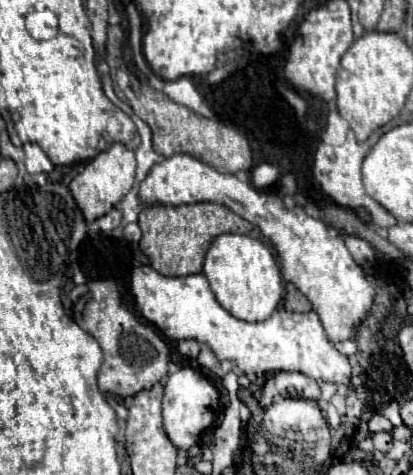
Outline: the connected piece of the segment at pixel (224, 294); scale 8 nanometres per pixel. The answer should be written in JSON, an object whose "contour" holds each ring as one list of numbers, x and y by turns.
{"contour":[[220,234,206,252,202,274,210,282,210,290,220,306,244,322,266,320,284,296,284,280,272,252,260,240,250,236]]}

